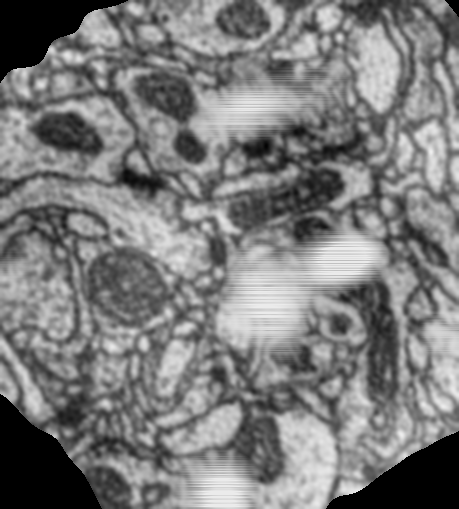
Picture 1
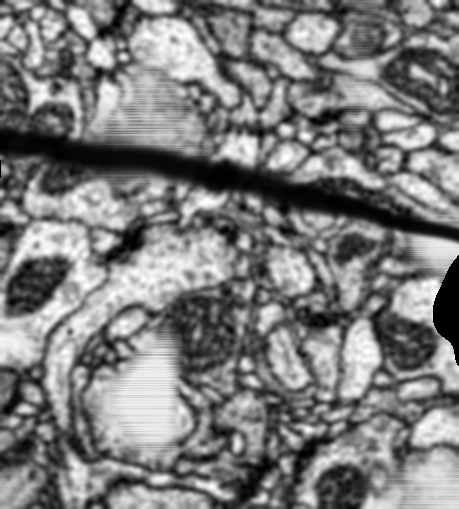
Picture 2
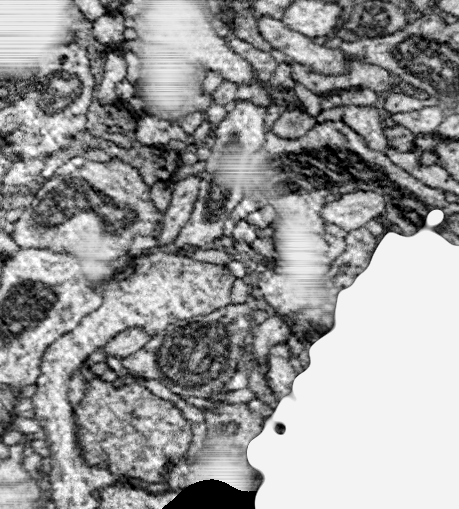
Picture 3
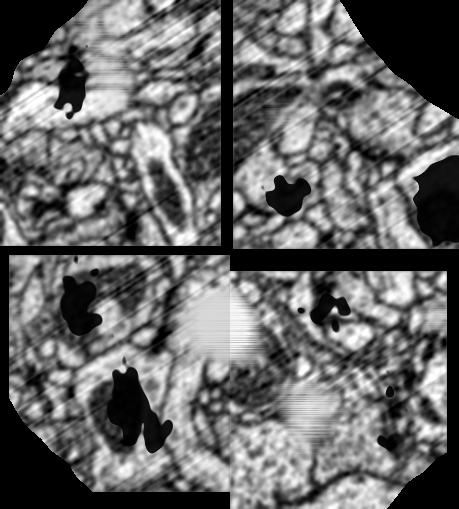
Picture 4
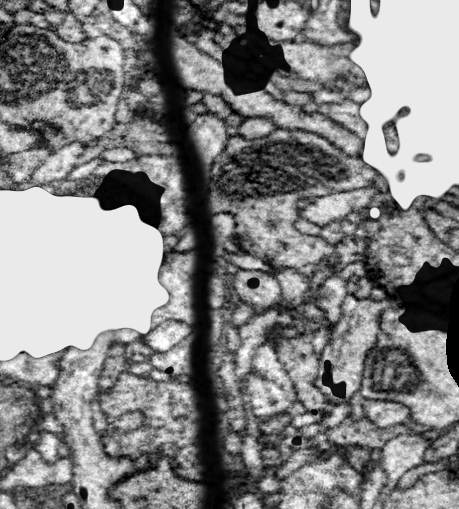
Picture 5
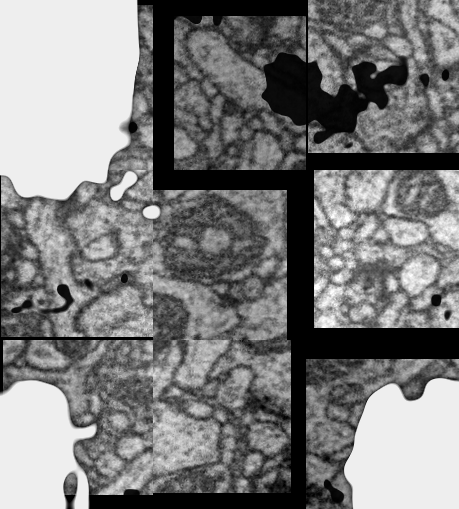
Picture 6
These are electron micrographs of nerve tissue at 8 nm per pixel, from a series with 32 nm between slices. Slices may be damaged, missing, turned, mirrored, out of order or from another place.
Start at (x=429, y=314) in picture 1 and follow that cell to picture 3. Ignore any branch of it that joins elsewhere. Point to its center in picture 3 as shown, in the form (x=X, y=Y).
(x=401, y=139)

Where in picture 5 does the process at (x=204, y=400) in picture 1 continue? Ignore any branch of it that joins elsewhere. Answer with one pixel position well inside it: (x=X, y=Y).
(x=300, y=352)

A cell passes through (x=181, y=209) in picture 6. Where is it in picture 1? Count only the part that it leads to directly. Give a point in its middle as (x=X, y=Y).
(x=182, y=127)

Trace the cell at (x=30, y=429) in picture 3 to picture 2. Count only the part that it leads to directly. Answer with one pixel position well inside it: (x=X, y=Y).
(x=21, y=408)

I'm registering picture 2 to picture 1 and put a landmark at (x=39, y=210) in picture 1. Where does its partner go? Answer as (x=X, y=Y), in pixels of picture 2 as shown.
(x=79, y=357)

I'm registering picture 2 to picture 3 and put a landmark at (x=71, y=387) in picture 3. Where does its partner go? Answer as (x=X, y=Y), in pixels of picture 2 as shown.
(x=75, y=370)

